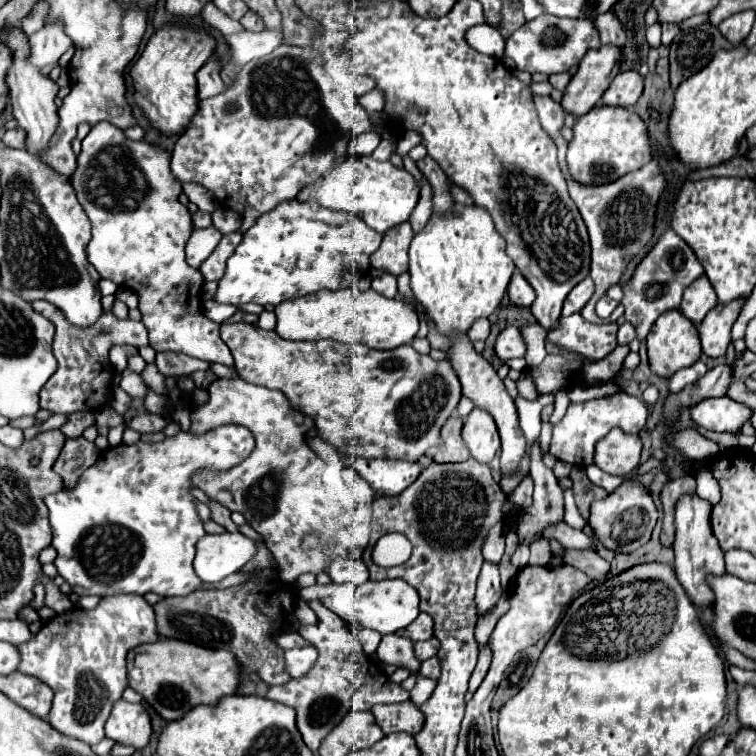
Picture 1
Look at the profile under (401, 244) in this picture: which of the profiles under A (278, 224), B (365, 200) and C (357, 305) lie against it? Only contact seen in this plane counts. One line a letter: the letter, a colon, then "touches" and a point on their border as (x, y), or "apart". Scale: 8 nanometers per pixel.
A: touches (375, 251)
B: touches (394, 226)
C: apart

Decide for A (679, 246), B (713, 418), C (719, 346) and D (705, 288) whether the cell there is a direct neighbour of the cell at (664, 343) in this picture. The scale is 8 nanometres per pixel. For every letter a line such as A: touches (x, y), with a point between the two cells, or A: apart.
A: touches (658, 317)
B: apart
C: touches (699, 338)
D: touches (687, 317)

